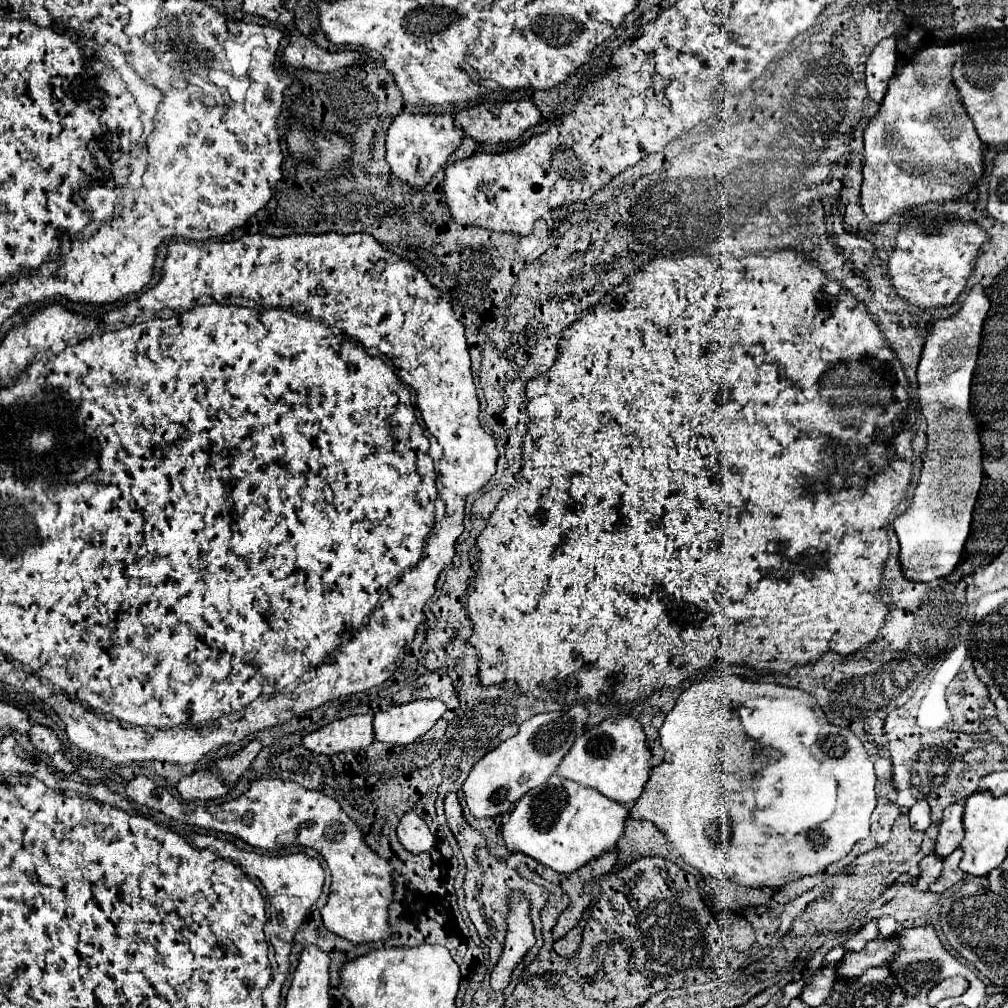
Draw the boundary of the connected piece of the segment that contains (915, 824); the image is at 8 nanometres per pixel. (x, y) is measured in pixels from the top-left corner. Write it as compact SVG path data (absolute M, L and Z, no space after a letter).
M918 800L918 802L910 808L908 818L910 818L912 828L916 828L916 830L926 830L926 828L932 824L932 818L930 818L930 804L928 804L926 800Z

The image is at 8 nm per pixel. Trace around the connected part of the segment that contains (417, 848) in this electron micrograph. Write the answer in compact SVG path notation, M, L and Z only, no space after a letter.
M408 810L402 816L398 824L398 840L410 852L426 852L436 844L436 838L432 836L428 824L414 810Z

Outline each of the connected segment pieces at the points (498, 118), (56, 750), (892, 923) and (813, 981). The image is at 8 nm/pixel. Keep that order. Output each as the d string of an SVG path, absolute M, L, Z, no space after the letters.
M514 100L514 102L502 102L496 106L488 106L488 104L480 104L468 110L462 110L454 116L456 126L460 126L464 130L464 134L472 140L476 140L478 144L504 144L504 142L512 142L518 140L528 128L536 126L542 122L542 114L540 110L530 102L530 100Z
M34 724L34 726L30 728L28 736L30 736L30 742L32 742L32 746L34 746L36 750L40 750L40 752L44 752L44 754L50 756L54 768L68 768L68 772L74 770L74 766L72 766L72 764L64 758L64 754L62 754L60 740L56 738L56 734L54 734L50 728L40 726L40 724Z
M884 916L878 920L878 928L880 928L880 936L892 936L898 932L898 924L894 918L890 916Z
M824 966L806 982L806 988L800 994L800 1000L804 1000L806 1004L812 1004L812 1006L820 1006L828 1000L836 982L838 982L836 968L834 966Z

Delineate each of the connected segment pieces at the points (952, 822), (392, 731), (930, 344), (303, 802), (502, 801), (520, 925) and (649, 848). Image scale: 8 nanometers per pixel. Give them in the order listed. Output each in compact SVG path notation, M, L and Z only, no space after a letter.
M954 802L944 810L944 818L940 822L940 834L936 840L936 854L946 858L948 854L952 854L962 838L964 838L964 828L962 828L962 814L964 814L964 804L962 802Z
M414 700L374 716L374 736L386 744L410 744L424 736L446 712L440 700Z
M982 284L972 286L962 302L962 308L950 318L932 318L924 332L924 348L918 364L918 394L920 408L928 422L928 446L922 454L924 466L920 474L914 500L908 510L894 520L894 530L900 540L900 564L906 578L916 582L930 582L942 578L954 570L962 556L964 542L970 532L972 510L982 484L982 444L976 428L976 420L970 410L970 384L978 360L978 348L982 338L982 324L990 310L990 298L986 296Z
M146 776L132 778L126 786L126 794L130 800L158 810L176 821L238 836L254 848L276 850L304 840L304 846L314 848L324 856L332 874L332 892L328 896L328 904L322 908L322 922L326 930L354 944L386 940L390 936L388 904L392 900L392 866L364 846L360 828L342 812L334 798L316 790L306 790L296 782L256 780L240 798L224 802L216 810L208 810L202 804L188 804L176 799Z
M576 704L570 710L546 712L526 720L518 734L502 742L496 750L488 752L470 770L462 790L470 812L476 818L490 818L508 812L528 790L544 784L548 776L556 770L560 760L568 754L570 746L584 732L584 722L588 712L584 706Z
M512 894L510 904L512 906L510 906L510 916L508 916L506 946L496 968L492 970L492 980L490 980L492 990L504 990L508 986L512 970L524 958L528 948L532 948L536 942L534 932L532 932L532 922L528 916L528 900L520 894Z
M628 818L626 828L624 828L622 836L618 838L616 868L628 866L630 862L636 862L636 860L646 858L646 856L666 858L666 860L674 862L676 866L680 866L682 870L694 874L696 878L700 876L700 872L696 872L692 866L684 864L684 860L680 860L680 856L676 856L676 850L672 848L672 842L660 830L656 830L652 822Z

